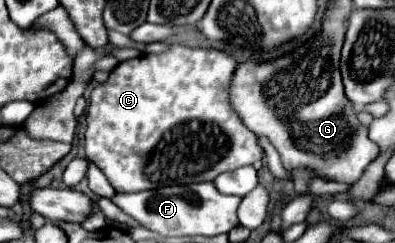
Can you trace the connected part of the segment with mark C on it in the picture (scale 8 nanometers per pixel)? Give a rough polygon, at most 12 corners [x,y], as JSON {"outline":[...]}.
{"outline":[[171,45],[91,93],[87,159],[115,193],[261,161],[235,59]]}

